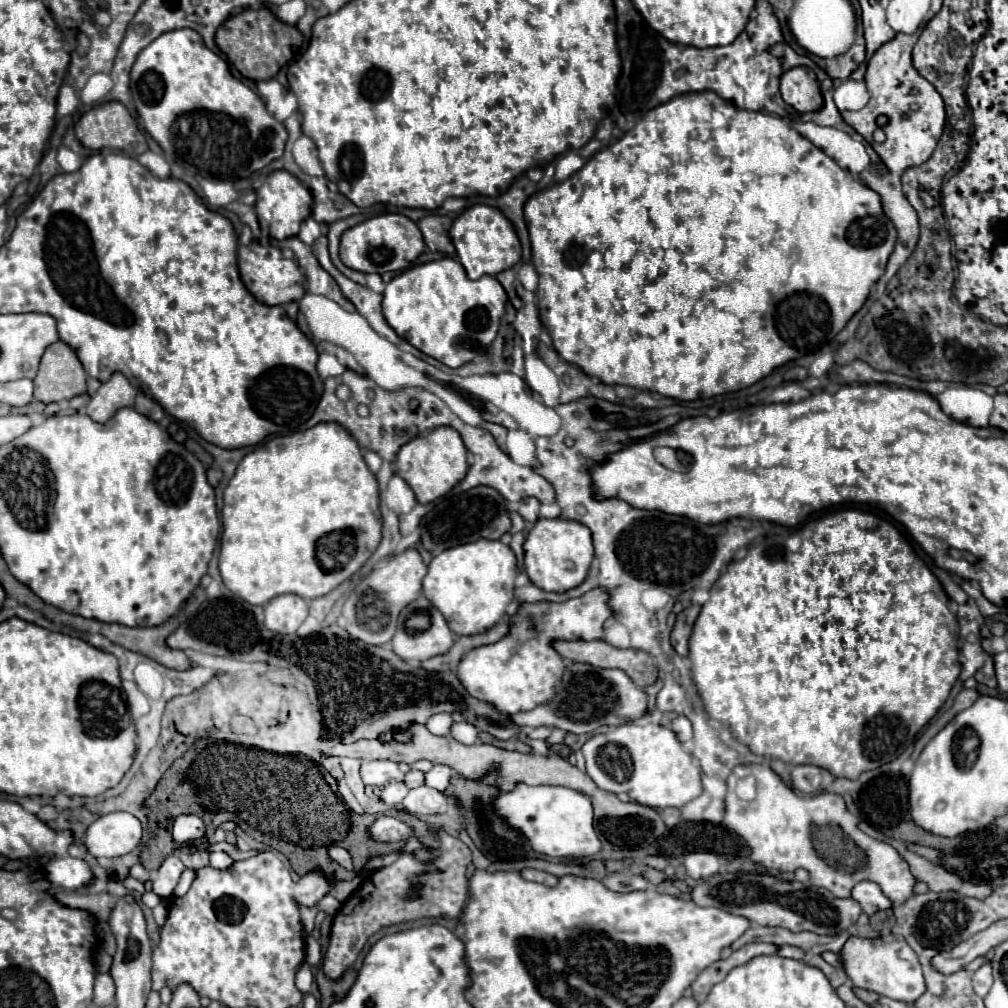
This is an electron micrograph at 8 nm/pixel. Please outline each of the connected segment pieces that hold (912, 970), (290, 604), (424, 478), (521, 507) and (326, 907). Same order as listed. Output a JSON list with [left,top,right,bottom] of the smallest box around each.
[[838,930,926,1002],[264,594,308,634],[394,426,468,504],[518,498,540,522],[318,894,342,916]]

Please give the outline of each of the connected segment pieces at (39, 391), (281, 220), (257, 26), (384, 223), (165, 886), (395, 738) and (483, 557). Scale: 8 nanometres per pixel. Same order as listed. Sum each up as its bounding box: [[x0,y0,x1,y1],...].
[[34,342,86,402],[254,170,312,240],[216,8,292,82],[340,214,424,272],[152,854,184,900],[378,726,410,742],[422,540,516,636]]

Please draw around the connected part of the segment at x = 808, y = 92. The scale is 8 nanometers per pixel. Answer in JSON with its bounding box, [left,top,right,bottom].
[780,66,824,112]

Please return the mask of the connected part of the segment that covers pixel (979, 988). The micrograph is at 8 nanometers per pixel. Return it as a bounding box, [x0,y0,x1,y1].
[972,962,992,996]

